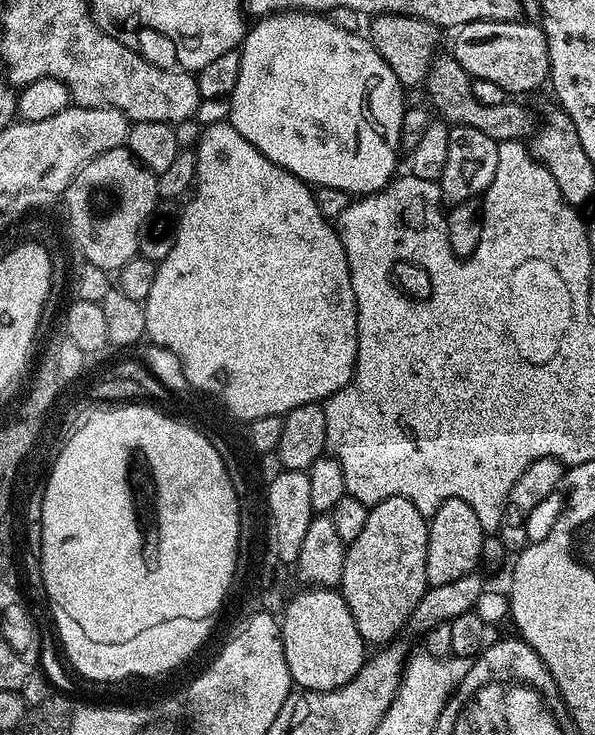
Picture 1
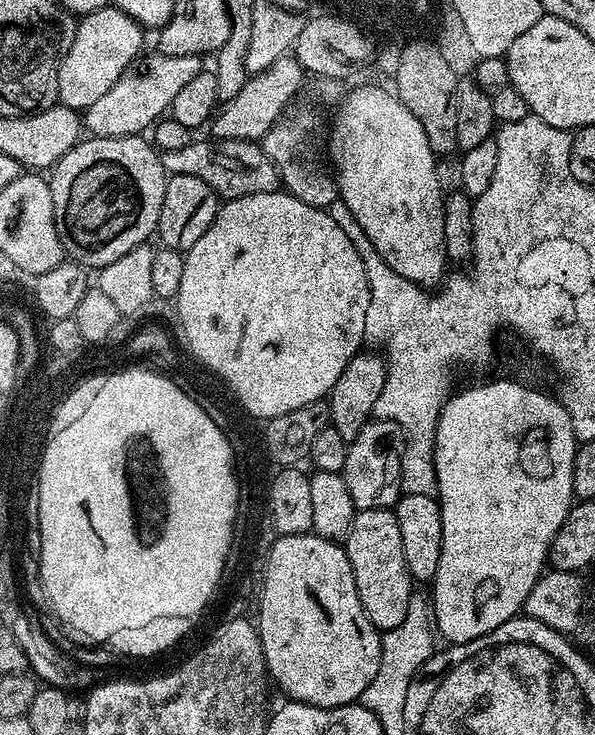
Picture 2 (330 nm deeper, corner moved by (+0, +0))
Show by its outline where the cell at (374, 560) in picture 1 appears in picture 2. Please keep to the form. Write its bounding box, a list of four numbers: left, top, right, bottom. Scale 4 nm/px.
[342,508,414,633]

